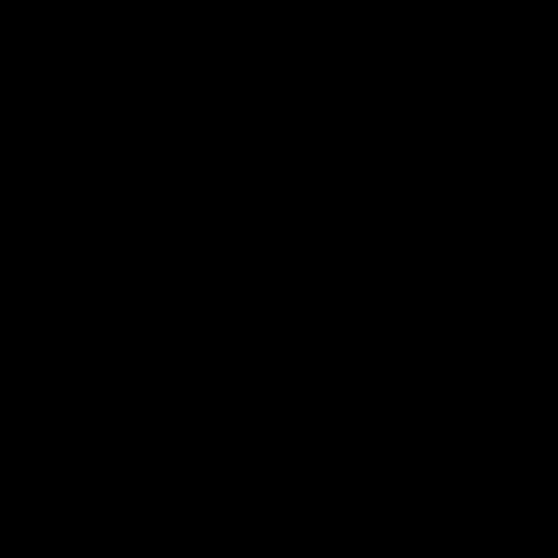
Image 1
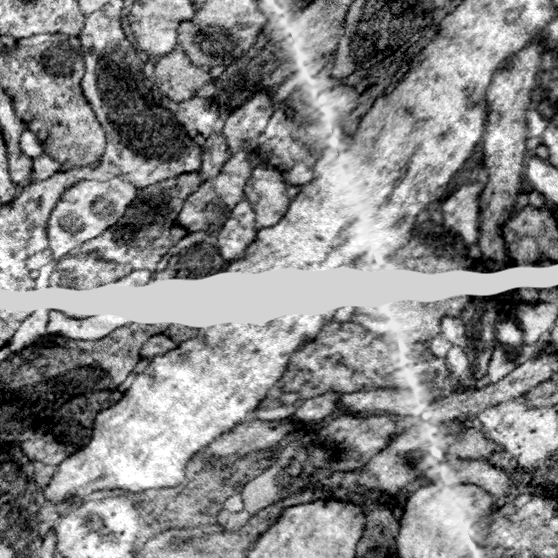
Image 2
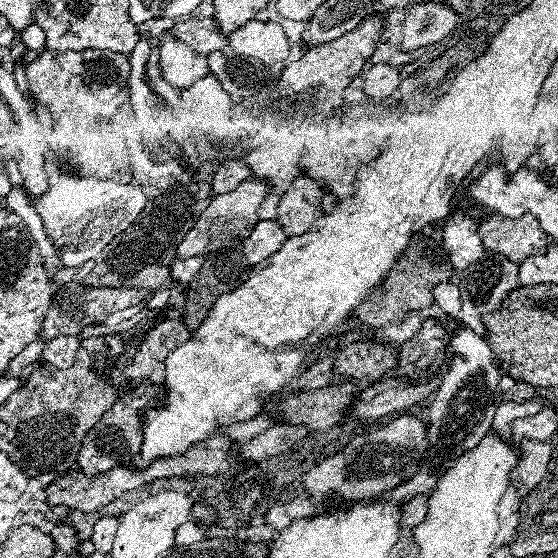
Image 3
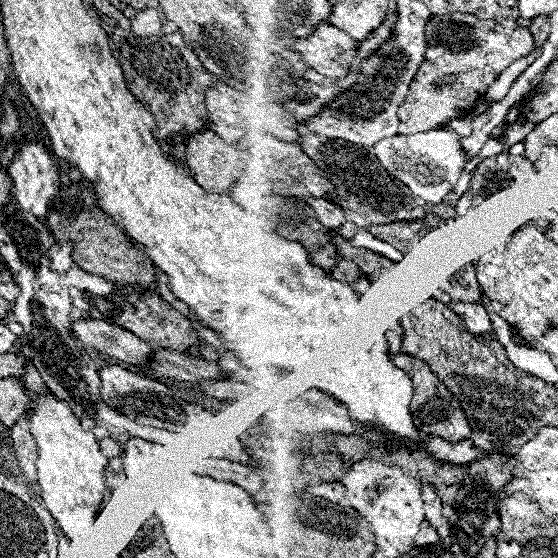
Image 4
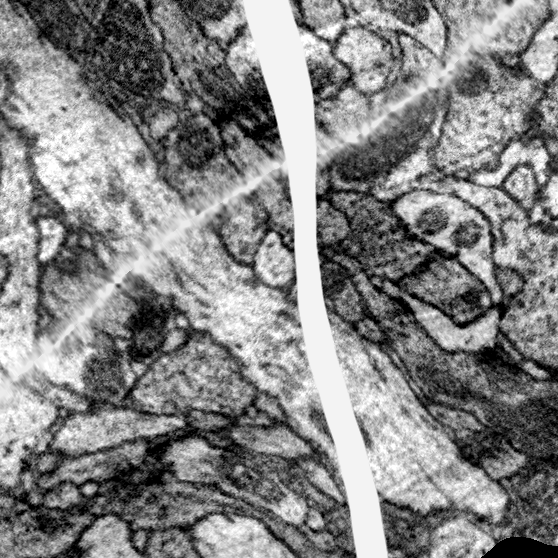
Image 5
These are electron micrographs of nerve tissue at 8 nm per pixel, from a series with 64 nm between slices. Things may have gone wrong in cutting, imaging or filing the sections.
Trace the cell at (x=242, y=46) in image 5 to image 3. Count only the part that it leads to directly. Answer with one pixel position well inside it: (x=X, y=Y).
(x=253, y=60)

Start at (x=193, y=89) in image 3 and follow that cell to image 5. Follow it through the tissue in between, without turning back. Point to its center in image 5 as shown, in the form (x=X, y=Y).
(x=346, y=116)

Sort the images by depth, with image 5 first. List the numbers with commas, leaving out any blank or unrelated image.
5, 2, 4, 3

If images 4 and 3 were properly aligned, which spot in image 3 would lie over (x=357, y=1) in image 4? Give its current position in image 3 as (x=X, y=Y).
(x=191, y=50)

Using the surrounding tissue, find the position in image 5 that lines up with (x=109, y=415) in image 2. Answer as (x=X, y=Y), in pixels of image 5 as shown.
(x=435, y=424)

